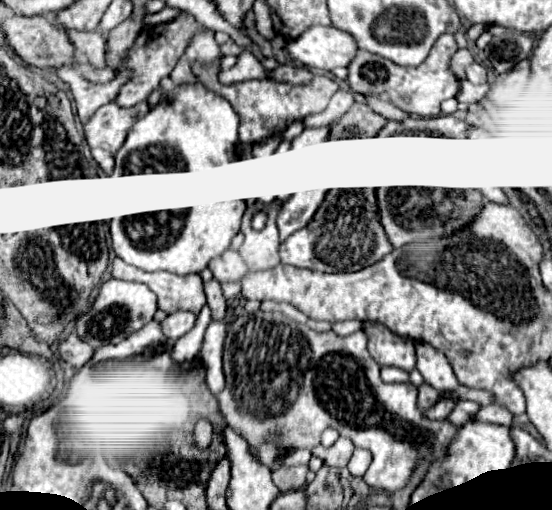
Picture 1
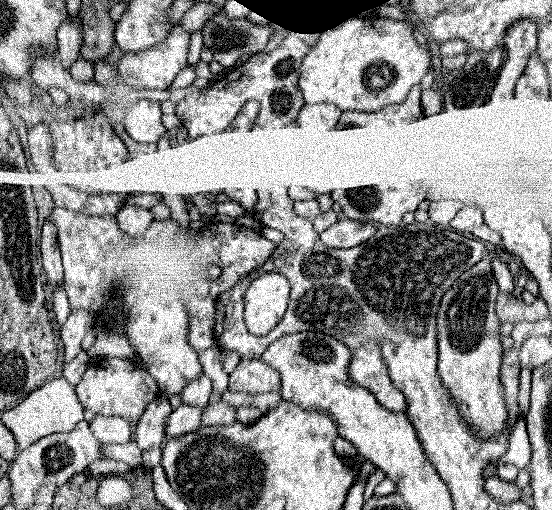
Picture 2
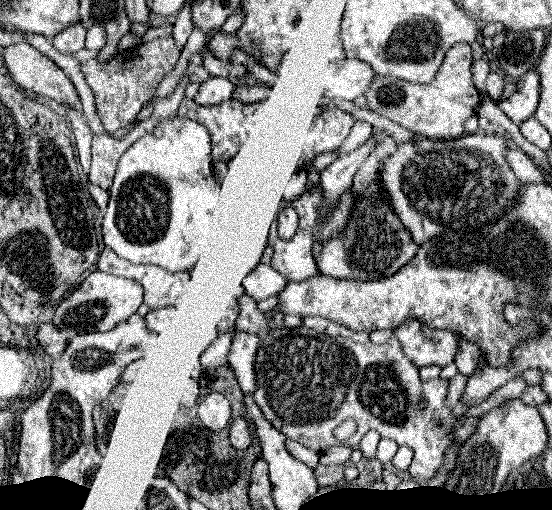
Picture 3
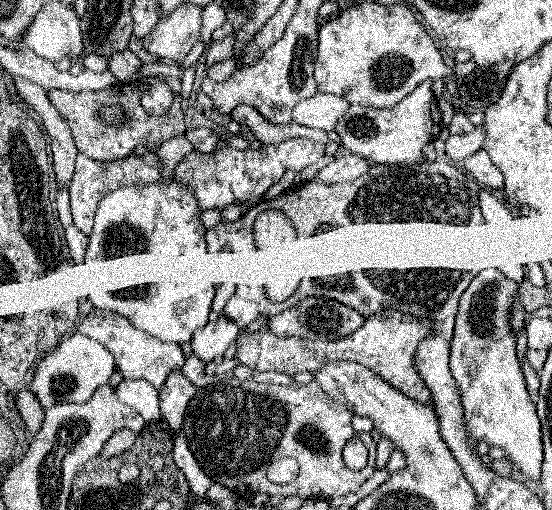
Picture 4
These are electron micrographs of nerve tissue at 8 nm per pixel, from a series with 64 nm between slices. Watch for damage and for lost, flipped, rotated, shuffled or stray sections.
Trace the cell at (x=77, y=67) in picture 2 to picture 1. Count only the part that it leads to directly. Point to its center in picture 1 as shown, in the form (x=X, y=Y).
(x=120, y=10)

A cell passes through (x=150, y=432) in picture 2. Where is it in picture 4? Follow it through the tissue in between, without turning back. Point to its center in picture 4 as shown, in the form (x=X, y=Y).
(x=175, y=393)

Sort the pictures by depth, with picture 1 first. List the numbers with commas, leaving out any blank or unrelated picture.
1, 3, 4, 2

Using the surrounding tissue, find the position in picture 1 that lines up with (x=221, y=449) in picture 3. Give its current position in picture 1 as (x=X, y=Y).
(x=178, y=449)

